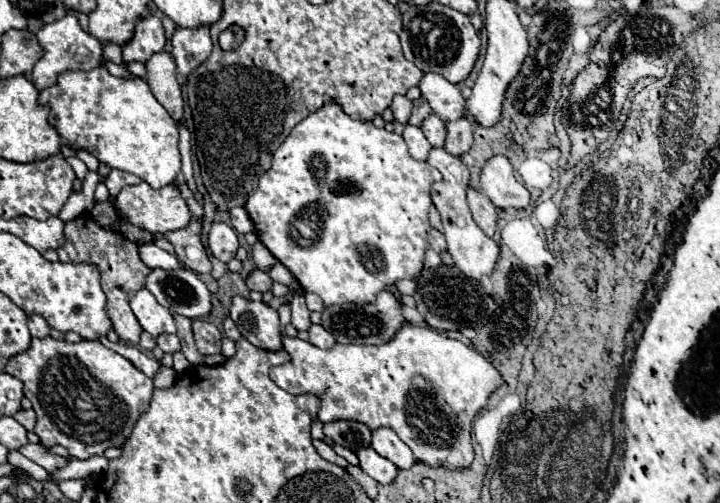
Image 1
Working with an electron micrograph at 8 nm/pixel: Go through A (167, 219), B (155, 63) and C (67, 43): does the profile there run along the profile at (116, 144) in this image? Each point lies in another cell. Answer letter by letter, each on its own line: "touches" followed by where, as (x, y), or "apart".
A: touches (154, 187)
B: touches (159, 102)
C: touches (86, 70)

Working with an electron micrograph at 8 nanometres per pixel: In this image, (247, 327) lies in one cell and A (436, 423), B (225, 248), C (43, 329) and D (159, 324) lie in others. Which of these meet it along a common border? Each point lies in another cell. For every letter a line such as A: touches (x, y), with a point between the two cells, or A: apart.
A: touches (281, 341)
B: apart
C: apart
D: apart

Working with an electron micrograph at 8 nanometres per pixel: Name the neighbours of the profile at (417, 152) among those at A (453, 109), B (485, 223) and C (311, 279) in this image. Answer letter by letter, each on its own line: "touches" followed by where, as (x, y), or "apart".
A: apart
B: apart
C: touches (409, 152)

